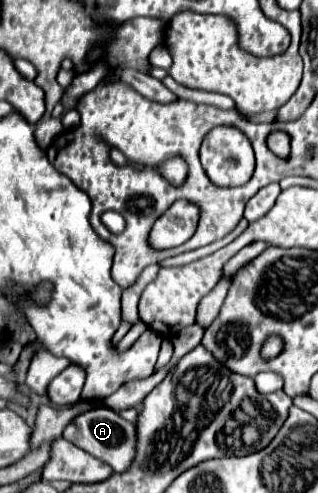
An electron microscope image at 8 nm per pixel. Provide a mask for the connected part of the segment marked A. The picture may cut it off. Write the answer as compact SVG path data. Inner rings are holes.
M98 406L92 408L80 416L76 416L72 420L72 424L68 424L64 428L62 434L68 442L76 444L78 448L86 450L88 454L92 454L94 458L100 458L102 462L108 462L108 466L112 466L114 472L124 472L132 458L134 458L134 444L136 444L136 426L132 422L126 422L118 416L118 412L106 408L106 406Z

